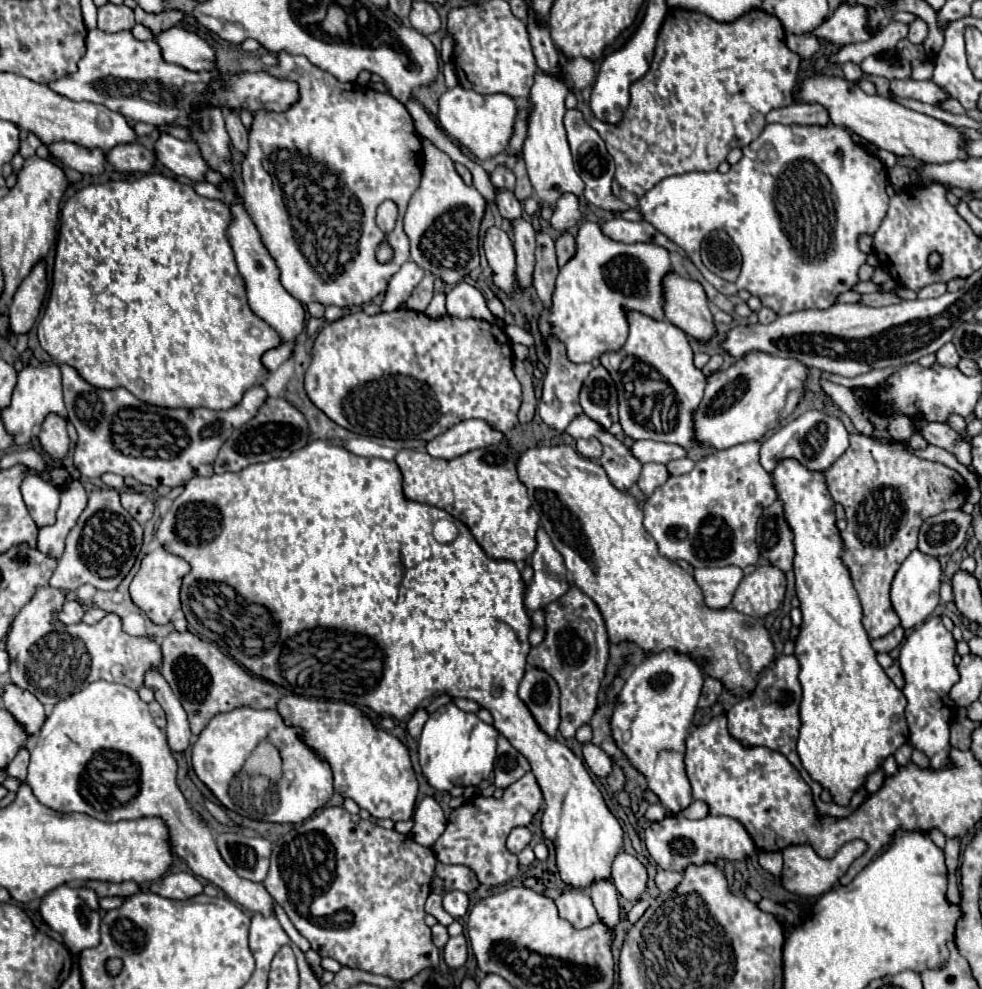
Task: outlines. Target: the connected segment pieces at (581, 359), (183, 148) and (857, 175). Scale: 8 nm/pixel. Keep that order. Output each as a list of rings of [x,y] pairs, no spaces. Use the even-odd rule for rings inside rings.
[[[587,221],[583,223],[577,235],[577,255],[559,271],[553,293],[553,307],[551,311],[541,313],[539,329],[545,339],[549,333],[555,333],[567,345],[567,355],[573,363],[585,363],[599,357],[605,351],[617,351],[627,341],[627,309],[635,309],[653,319],[665,319],[661,281],[663,275],[667,275],[667,271],[673,271],[667,249],[651,243],[627,245],[611,241],[601,233],[601,227],[597,223]]]
[[[163,133],[155,143],[155,153],[157,159],[175,175],[187,177],[189,181],[205,181],[209,165],[195,141],[181,141],[173,135]]]
[[[769,123],[753,143],[743,147],[741,161],[731,165],[725,175],[719,171],[695,171],[667,177],[639,199],[639,209],[645,221],[685,251],[719,293],[735,295],[739,289],[747,289],[761,299],[763,307],[773,309],[777,315],[803,309],[829,309],[835,305],[837,295],[851,291],[859,283],[857,271],[865,263],[865,253],[859,249],[859,237],[875,233],[885,219],[889,205],[889,195],[885,191],[889,179],[885,179],[885,171],[887,167],[877,155],[871,155],[867,147],[853,143],[851,133],[843,127]],[[837,151],[843,151],[843,157],[837,157]],[[717,229],[723,229],[743,255],[741,273],[733,283],[711,275],[699,259],[703,237]]]

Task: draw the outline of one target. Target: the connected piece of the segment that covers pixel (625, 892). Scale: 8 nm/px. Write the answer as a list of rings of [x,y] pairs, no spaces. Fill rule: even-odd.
[[[621,851],[615,857],[611,879],[617,887],[617,891],[629,901],[637,901],[647,889],[647,869],[645,869],[645,865],[637,857],[633,857],[625,851]]]

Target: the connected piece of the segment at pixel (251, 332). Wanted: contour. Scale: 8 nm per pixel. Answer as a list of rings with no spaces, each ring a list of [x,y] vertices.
[[[149,173],[135,181],[109,181],[105,185],[89,185],[81,191],[77,191],[63,207],[61,211],[61,229],[59,229],[59,241],[57,241],[57,255],[55,255],[55,267],[53,267],[53,287],[51,295],[45,307],[45,313],[37,325],[37,337],[39,343],[49,357],[59,365],[73,367],[87,383],[99,389],[117,389],[125,387],[129,389],[137,399],[167,407],[167,409],[231,409],[241,399],[243,393],[253,385],[263,385],[267,381],[269,371],[263,367],[261,357],[269,349],[275,349],[281,345],[279,333],[269,327],[261,317],[257,317],[249,303],[245,293],[245,281],[237,271],[233,249],[227,241],[227,227],[231,223],[231,209],[223,201],[211,201],[207,197],[201,197],[195,193],[195,189],[187,183],[179,183],[177,179]]]

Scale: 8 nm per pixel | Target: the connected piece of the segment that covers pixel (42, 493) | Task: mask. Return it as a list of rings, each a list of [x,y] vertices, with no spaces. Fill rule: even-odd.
[[[25,475],[21,483],[23,501],[29,509],[29,515],[37,527],[47,527],[55,523],[55,511],[59,507],[59,489],[49,485],[37,475]]]

